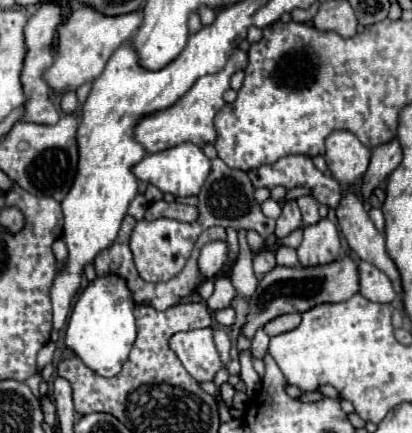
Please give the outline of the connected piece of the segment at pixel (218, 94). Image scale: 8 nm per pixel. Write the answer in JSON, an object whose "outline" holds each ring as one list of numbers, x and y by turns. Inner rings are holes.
{"outline":[[235,49,233,55,229,57,227,65,213,75,205,75,199,77,195,81,195,85,171,107,161,109,157,113,145,115,139,119,139,123,135,125,135,139,143,145,143,149,147,153,159,153,165,149,171,149,175,145,181,143,195,143,199,147,203,147,205,143,213,143,215,141,215,127,213,127,213,117,215,113,225,105,223,101,223,93,229,89,229,79,235,71,243,69,247,65,247,53,241,49]]}

